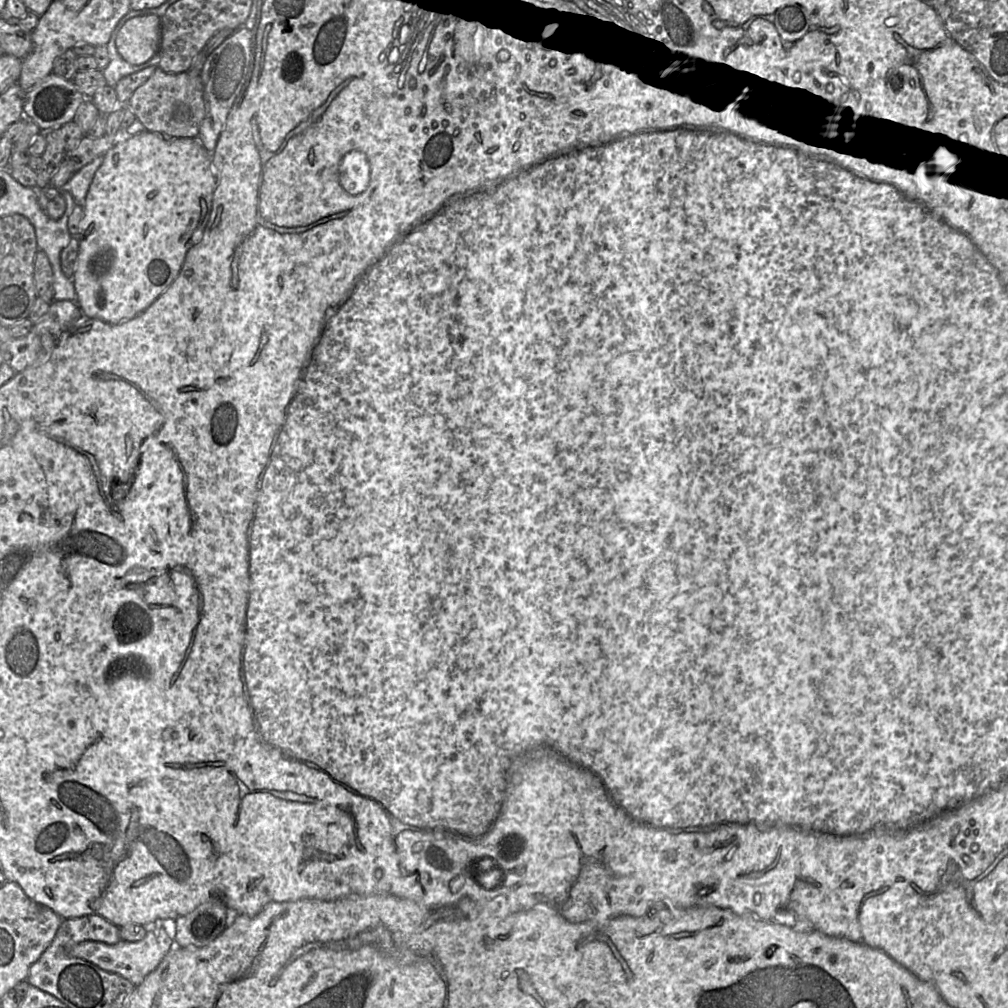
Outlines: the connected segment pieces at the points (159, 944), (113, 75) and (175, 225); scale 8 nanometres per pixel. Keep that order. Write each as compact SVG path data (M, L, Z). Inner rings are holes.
M156 922L146 927L145 937L137 942L120 940L114 945L97 941L83 941L66 946L66 953L75 958L87 960L101 969L118 974L129 980L135 987L143 982L148 974L154 971L166 954L173 949L174 941L163 926Z
M120 28L117 31L112 32L110 40L106 45L110 61L107 67L102 71L102 73L107 85L110 87L115 87L116 84L127 75L139 72L151 66L157 66L157 68L159 68L158 64L160 62L159 52L154 55L149 61L141 65L132 65L126 62L118 53L116 47L116 37L119 31Z
M144 132L129 139L117 140L115 145L104 155L103 162L94 175L83 204L84 216L80 223L78 236L79 254L72 280L77 294L77 304L84 319L119 324L137 318L153 305L178 277L188 253L202 239L210 218L215 188L216 176L212 164L212 154L207 152L198 139L170 138L158 133Z

